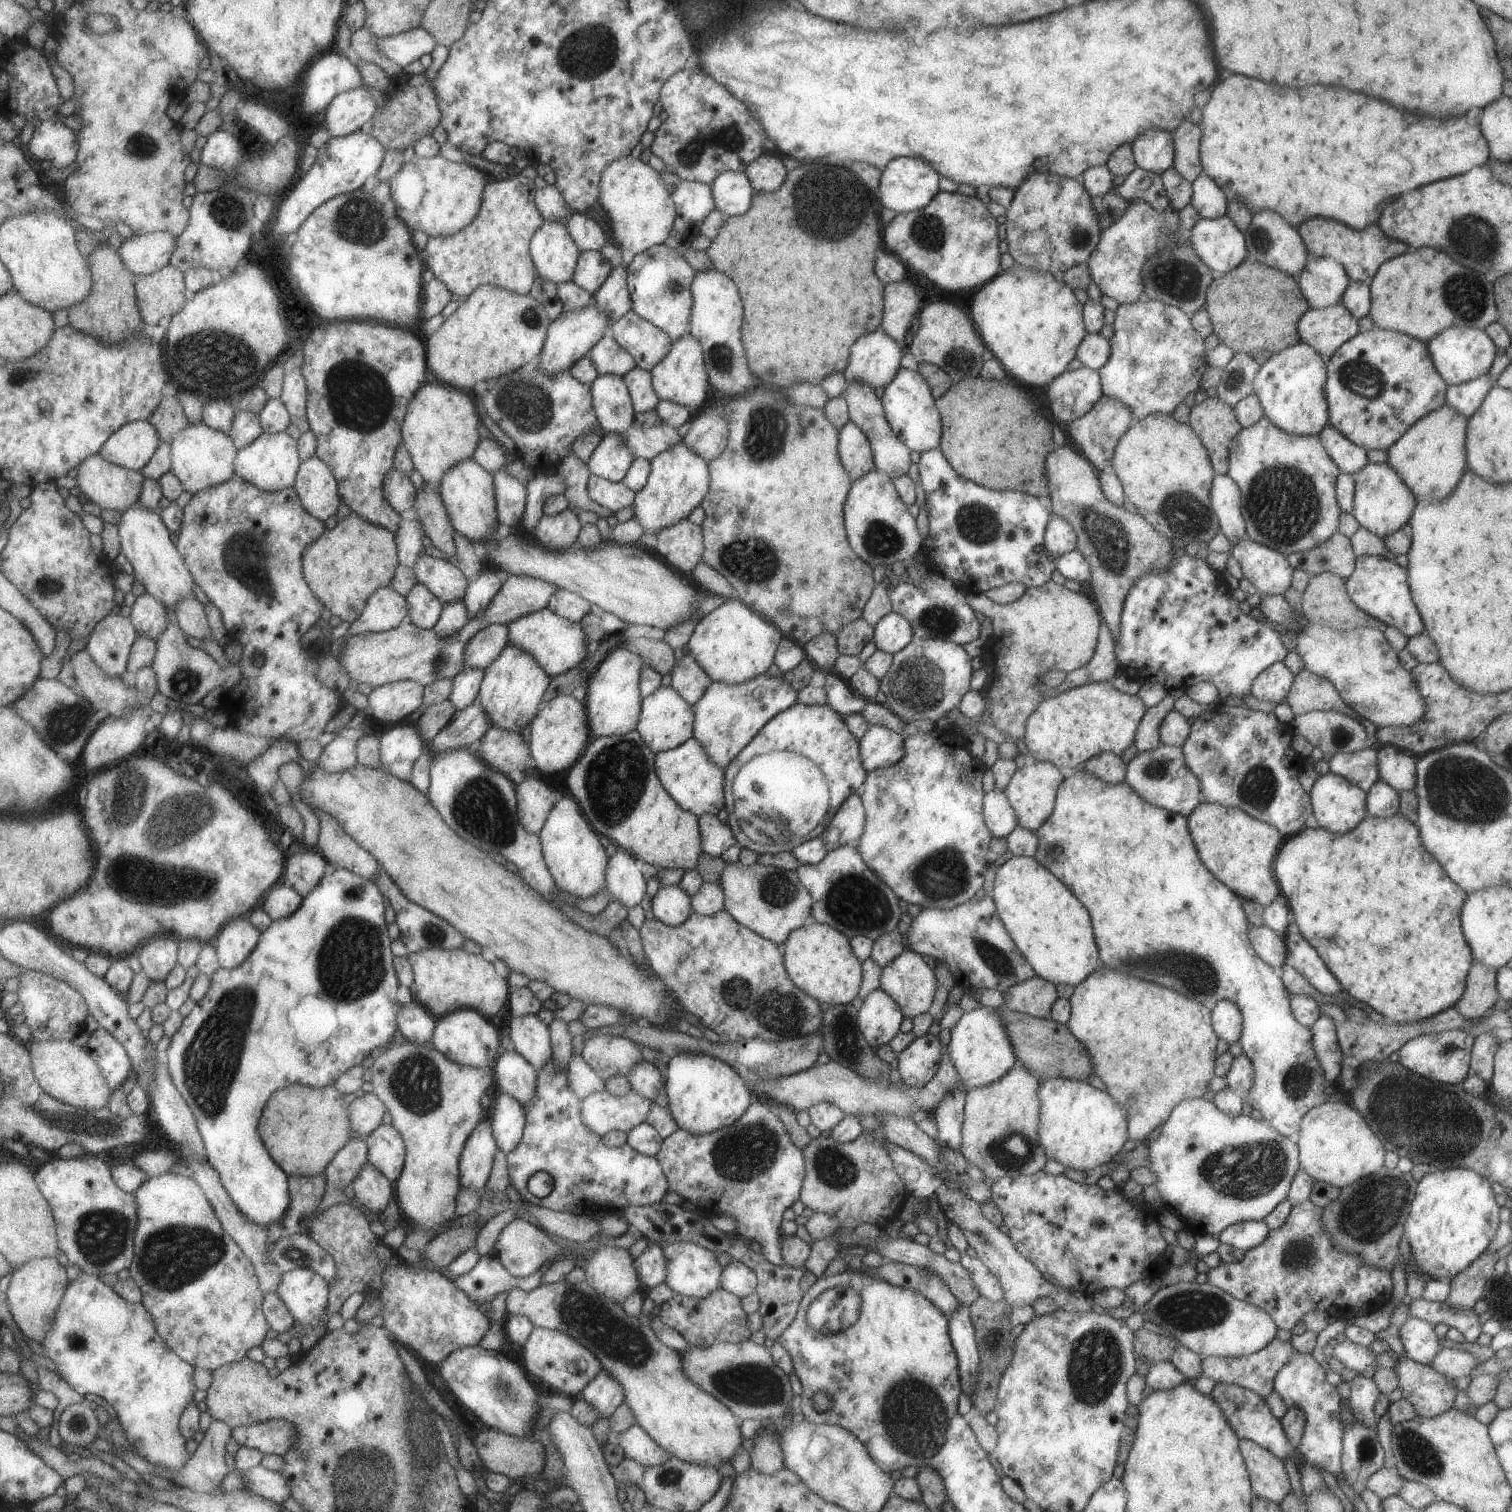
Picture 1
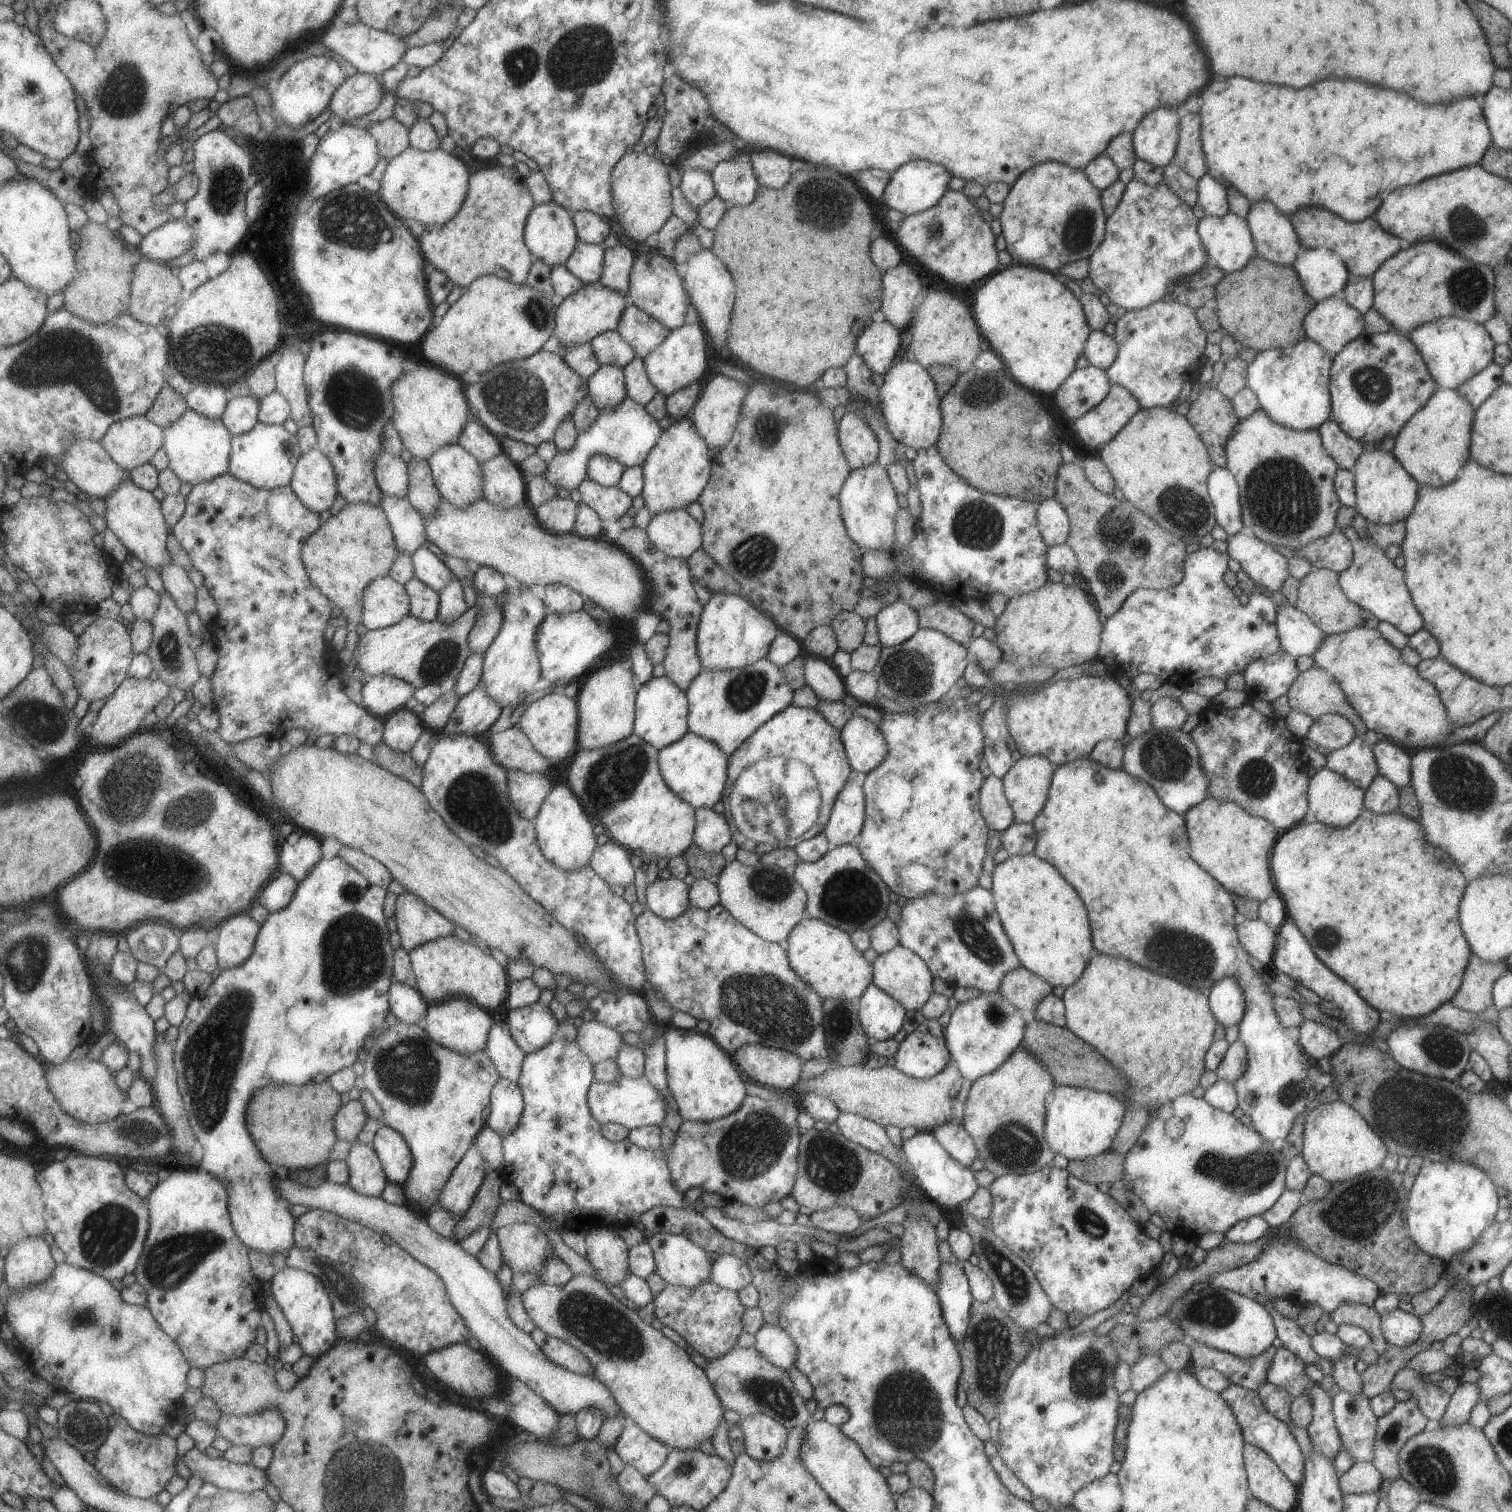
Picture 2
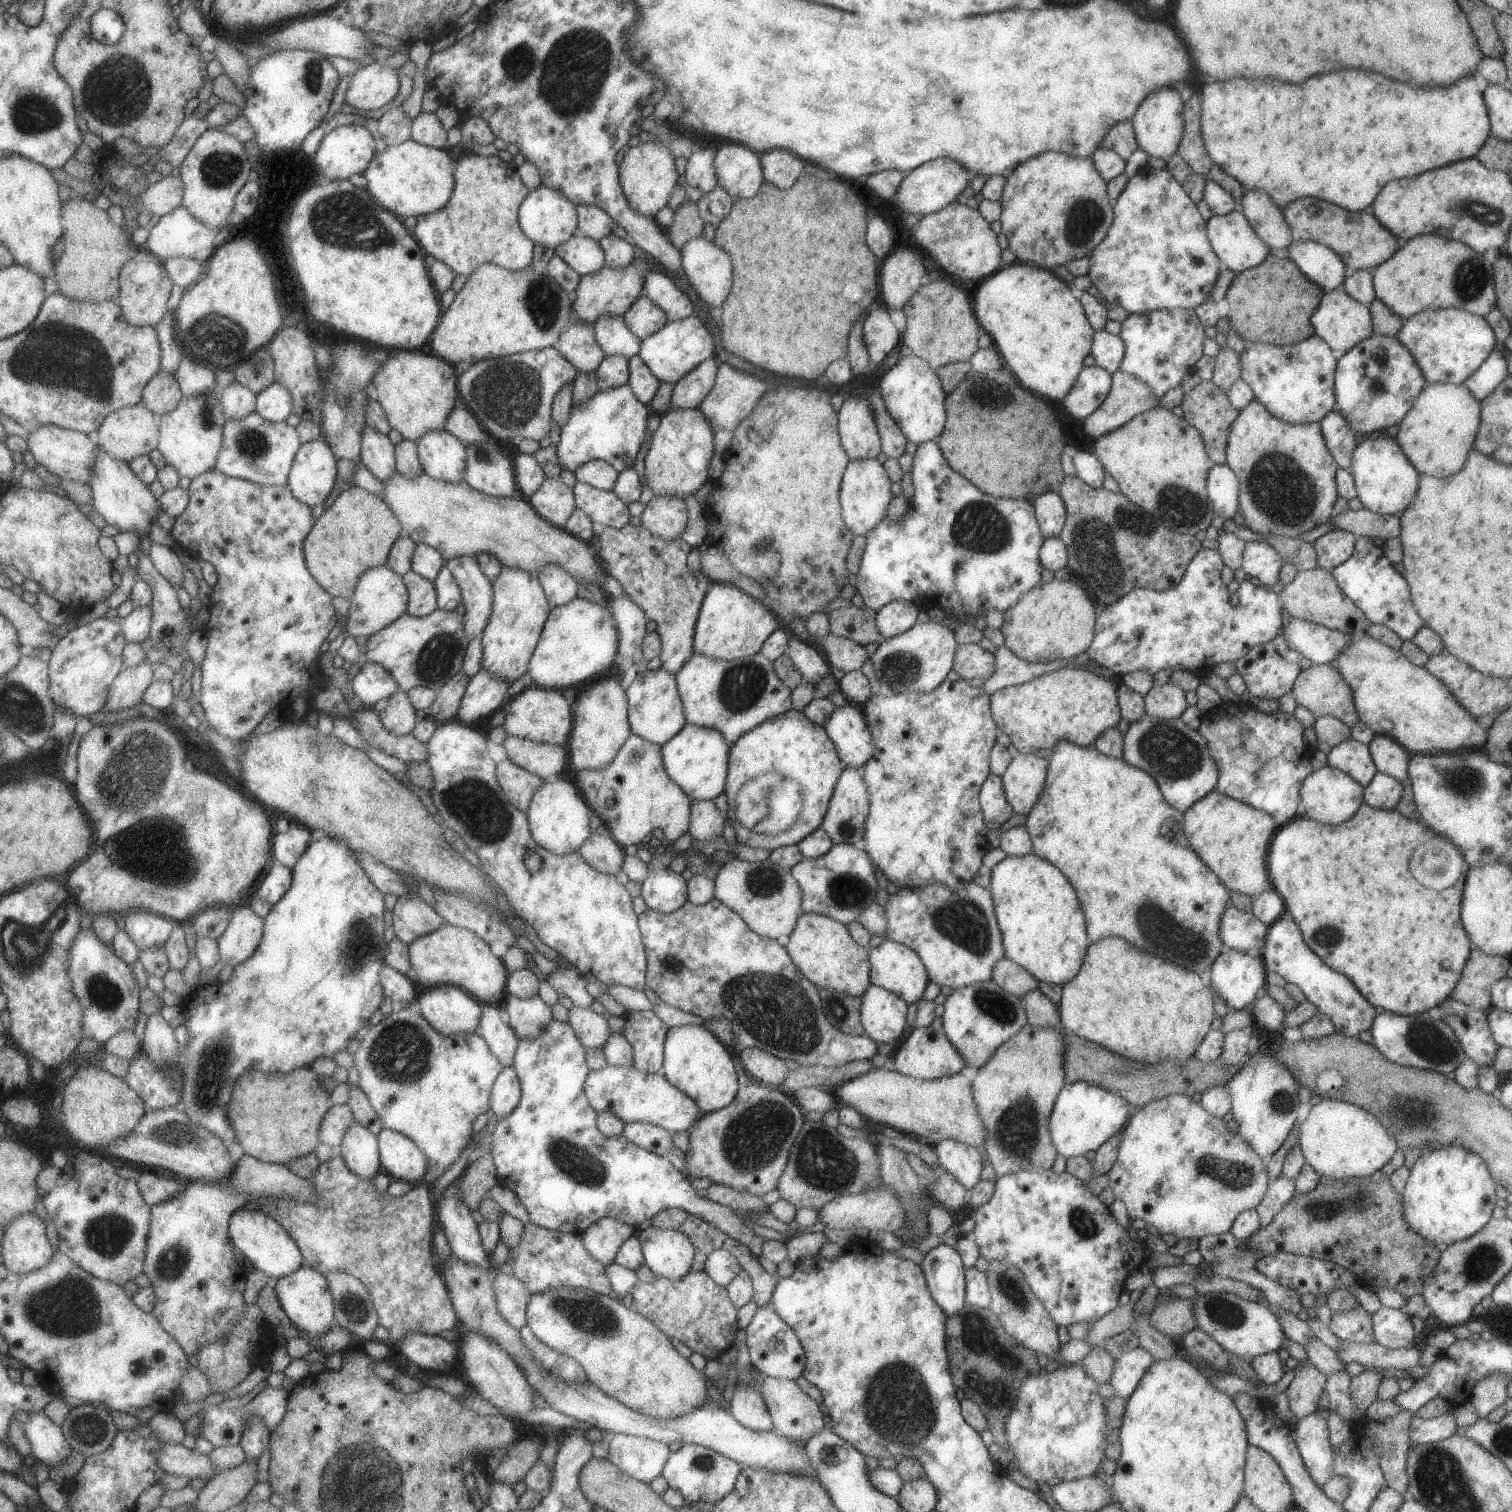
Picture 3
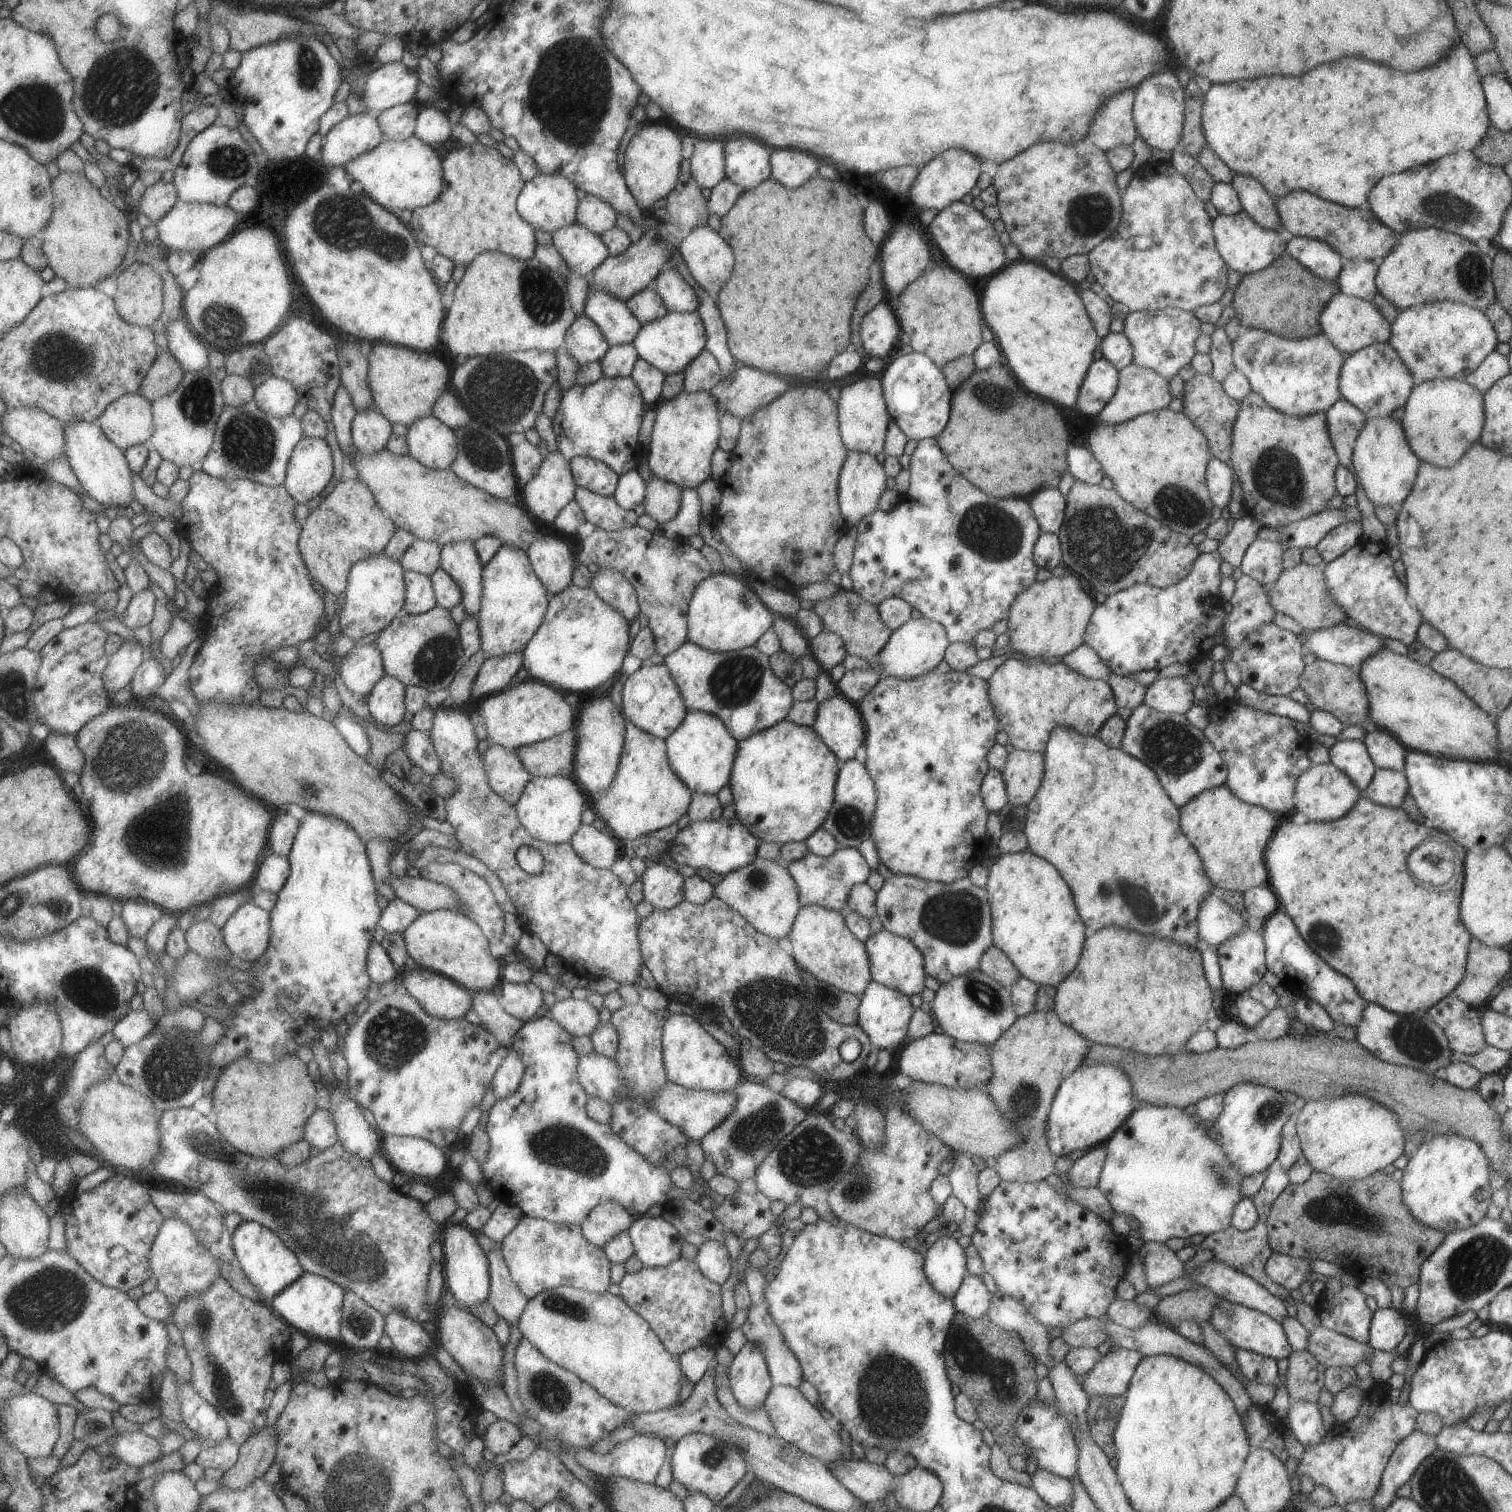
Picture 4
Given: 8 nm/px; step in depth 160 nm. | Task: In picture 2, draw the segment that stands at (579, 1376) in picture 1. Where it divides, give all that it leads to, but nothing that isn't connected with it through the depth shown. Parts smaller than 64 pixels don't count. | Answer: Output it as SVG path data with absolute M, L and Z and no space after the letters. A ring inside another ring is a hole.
M533 1328L530 1336L552 1364L569 1369L579 1375L592 1375L593 1370L591 1370L589 1362L575 1348L566 1344L563 1340L548 1336L547 1333L541 1332L539 1328Z

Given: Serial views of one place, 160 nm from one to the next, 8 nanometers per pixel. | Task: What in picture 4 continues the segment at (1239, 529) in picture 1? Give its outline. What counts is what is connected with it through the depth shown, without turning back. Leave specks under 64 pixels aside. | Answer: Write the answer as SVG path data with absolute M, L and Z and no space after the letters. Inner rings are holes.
M1211 457L1206 464L1206 487L1212 506L1225 508L1230 501L1233 486L1233 471L1228 463Z

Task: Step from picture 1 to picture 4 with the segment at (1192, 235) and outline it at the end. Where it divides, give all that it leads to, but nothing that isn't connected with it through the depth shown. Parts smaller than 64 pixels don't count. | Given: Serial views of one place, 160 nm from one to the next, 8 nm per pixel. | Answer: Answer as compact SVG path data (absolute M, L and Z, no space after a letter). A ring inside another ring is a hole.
M1241 210L1234 215L1217 215L1212 220L1214 243L1226 266L1239 274L1249 274L1265 268L1279 255L1285 254L1285 243L1279 240L1275 230L1261 228Z

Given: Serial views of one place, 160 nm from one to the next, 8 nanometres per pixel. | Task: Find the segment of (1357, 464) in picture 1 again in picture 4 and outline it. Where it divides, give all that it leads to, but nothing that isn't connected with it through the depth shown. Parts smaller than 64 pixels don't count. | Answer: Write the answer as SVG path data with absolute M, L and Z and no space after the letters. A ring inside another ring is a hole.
M1343 398L1334 402L1324 413L1327 432L1335 454L1338 456L1338 464L1351 470L1353 443L1359 431L1363 428L1366 418L1364 414L1361 414L1361 412L1355 408L1355 406L1349 404Z

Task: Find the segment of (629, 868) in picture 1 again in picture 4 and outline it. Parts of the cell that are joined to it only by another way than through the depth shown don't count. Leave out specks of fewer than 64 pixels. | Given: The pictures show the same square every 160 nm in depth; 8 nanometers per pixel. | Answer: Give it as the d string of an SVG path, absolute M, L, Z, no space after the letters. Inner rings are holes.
M581 823L569 839L569 844L581 860L596 869L610 869L621 856L617 840L611 834L602 834L592 825Z

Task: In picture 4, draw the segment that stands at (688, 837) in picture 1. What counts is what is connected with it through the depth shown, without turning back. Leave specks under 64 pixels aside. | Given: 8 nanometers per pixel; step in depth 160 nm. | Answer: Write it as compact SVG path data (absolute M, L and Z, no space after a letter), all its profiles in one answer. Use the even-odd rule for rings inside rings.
M625 718L624 721L626 731L615 776L609 786L595 793L592 799L596 815L611 830L610 834L630 844L639 837L675 824L687 812L692 793L670 769L665 741L643 732Z

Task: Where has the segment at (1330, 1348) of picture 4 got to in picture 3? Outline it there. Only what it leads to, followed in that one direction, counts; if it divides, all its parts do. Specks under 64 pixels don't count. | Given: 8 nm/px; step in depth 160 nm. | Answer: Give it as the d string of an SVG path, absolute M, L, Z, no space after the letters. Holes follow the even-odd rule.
M1343 1341L1341 1350L1337 1352L1343 1364L1358 1362L1364 1368L1375 1367L1379 1370L1388 1368L1404 1369L1405 1371L1413 1366L1419 1366L1421 1350L1413 1344L1398 1349L1386 1349L1379 1343L1352 1343Z

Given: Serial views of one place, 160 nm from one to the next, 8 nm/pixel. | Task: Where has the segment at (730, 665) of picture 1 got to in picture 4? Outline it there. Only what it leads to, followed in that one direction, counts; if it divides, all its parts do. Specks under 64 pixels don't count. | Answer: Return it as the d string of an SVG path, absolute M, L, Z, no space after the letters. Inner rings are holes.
M719 572L698 582L686 608L686 640L712 653L753 647L766 630L771 629L774 612L766 607L745 584L743 577Z

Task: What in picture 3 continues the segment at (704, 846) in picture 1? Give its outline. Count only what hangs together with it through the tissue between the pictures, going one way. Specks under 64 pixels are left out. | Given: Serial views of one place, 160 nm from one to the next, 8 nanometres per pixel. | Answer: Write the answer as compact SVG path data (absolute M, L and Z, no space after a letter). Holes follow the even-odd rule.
M691 801L689 832L693 841L712 841L723 834L725 824L714 801Z

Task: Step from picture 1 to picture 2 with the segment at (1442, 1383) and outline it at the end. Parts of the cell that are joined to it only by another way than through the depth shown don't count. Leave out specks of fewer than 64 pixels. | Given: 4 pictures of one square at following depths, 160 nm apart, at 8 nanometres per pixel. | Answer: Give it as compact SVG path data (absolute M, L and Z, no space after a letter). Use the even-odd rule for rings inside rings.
M1343 1302L1333 1312L1329 1313L1329 1317L1335 1325L1349 1324L1363 1328L1371 1336L1371 1348L1376 1353L1383 1354L1387 1348L1390 1348L1390 1345L1381 1336L1380 1316L1372 1307ZM1405 1367L1395 1373L1388 1390L1409 1391L1410 1398L1415 1398L1419 1411L1430 1424L1441 1419L1450 1400L1449 1389L1441 1389L1435 1384L1425 1382L1419 1372Z

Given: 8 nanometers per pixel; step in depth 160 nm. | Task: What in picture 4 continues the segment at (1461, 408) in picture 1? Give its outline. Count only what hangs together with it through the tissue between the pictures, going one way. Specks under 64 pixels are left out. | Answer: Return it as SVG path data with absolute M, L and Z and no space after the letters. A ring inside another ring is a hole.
M1493 349L1481 364L1464 378L1464 381L1483 394L1493 382L1509 372L1508 358Z

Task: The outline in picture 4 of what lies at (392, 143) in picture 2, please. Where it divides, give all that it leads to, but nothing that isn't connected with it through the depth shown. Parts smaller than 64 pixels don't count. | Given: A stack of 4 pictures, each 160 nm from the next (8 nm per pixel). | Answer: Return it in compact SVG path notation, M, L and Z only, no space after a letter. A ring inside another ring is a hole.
M414 101L377 113L377 120L385 138L404 141L415 135L421 108L422 106Z

